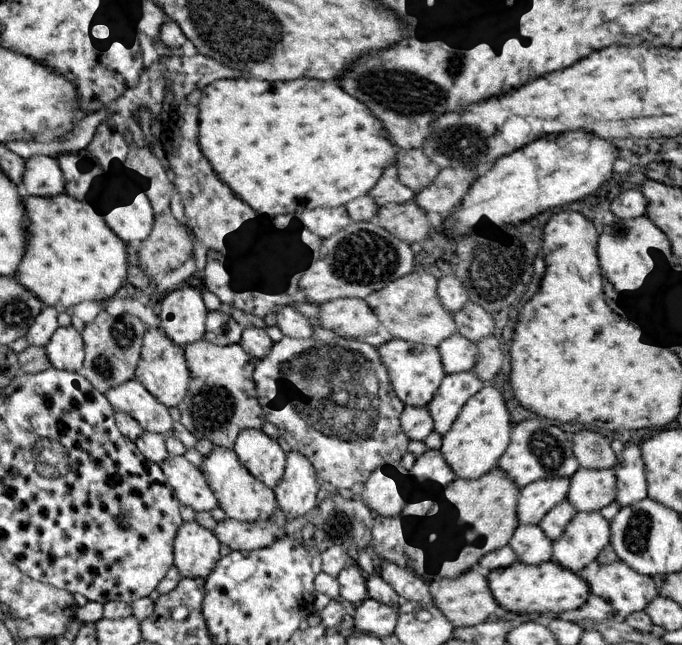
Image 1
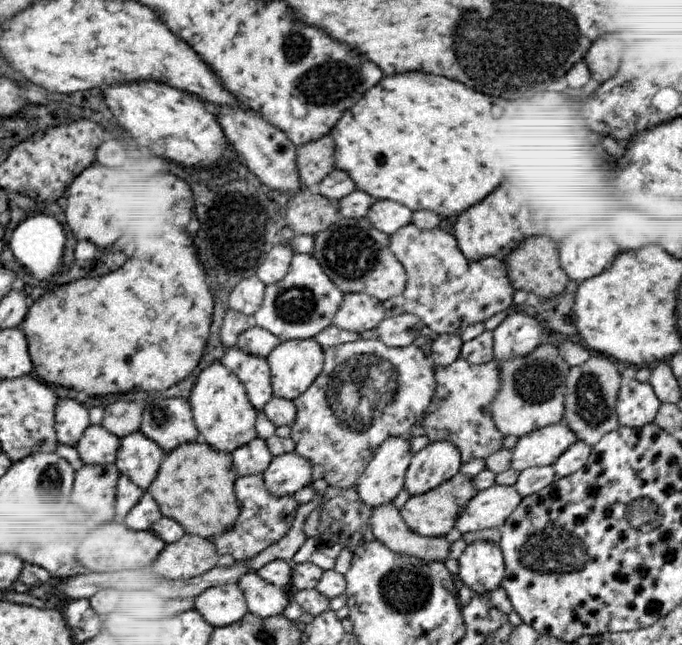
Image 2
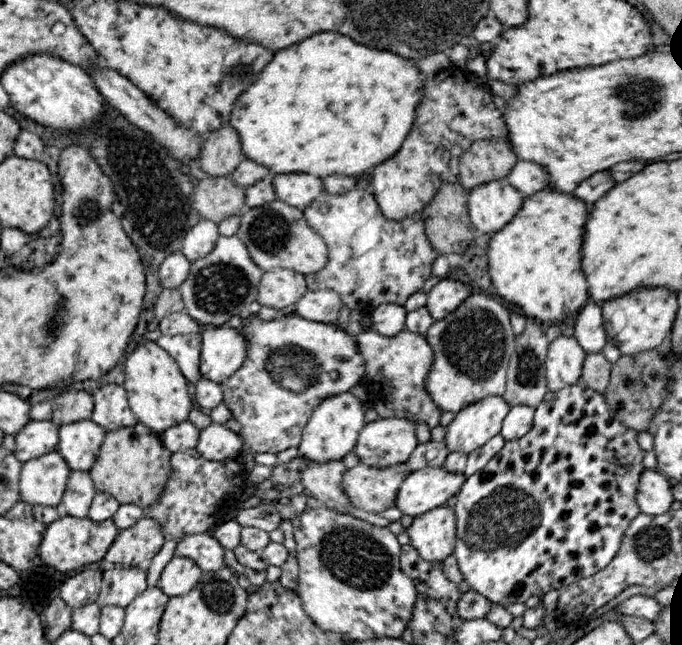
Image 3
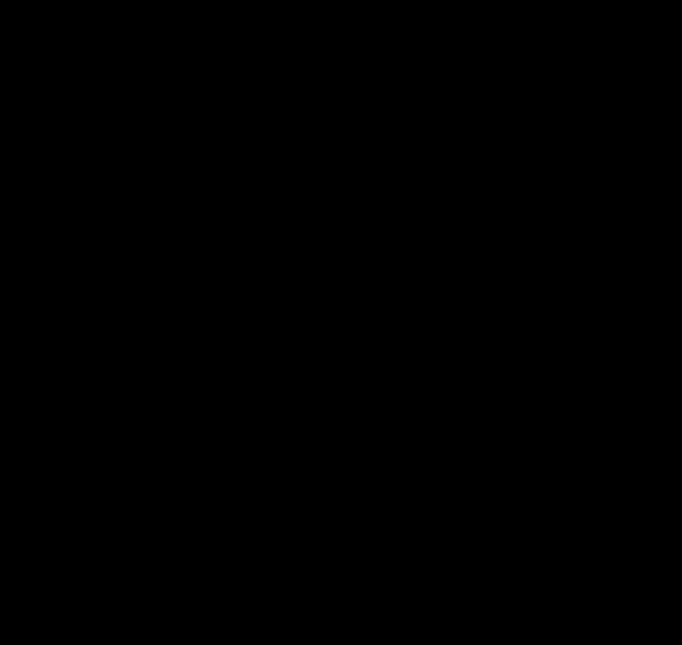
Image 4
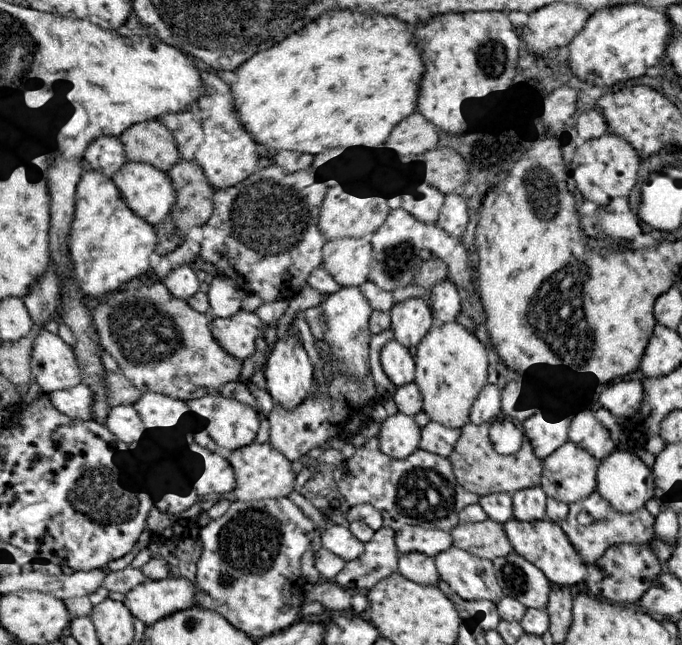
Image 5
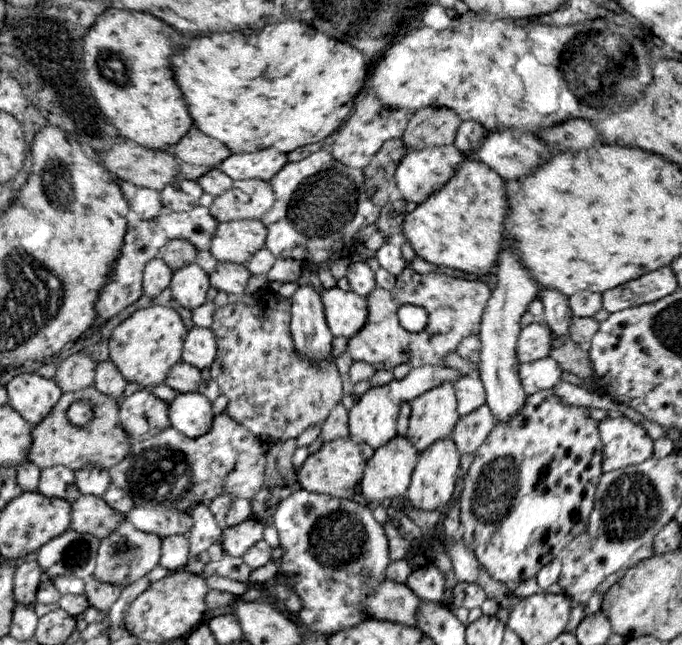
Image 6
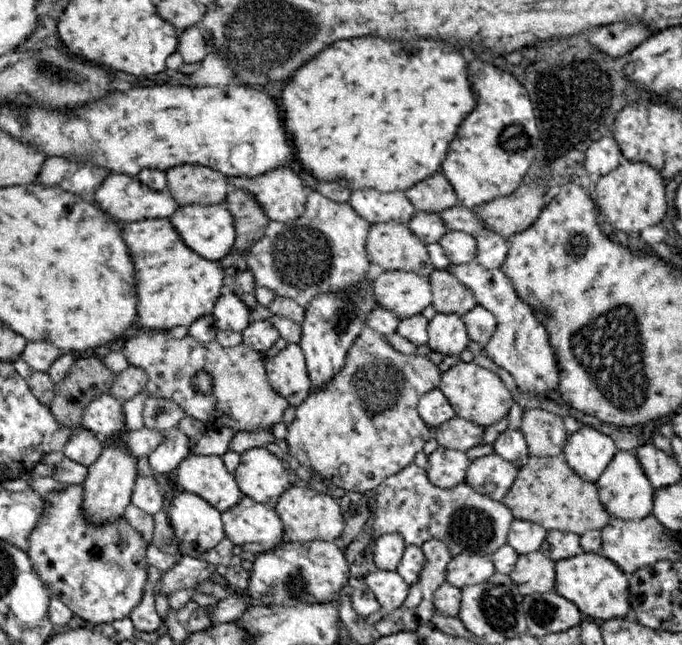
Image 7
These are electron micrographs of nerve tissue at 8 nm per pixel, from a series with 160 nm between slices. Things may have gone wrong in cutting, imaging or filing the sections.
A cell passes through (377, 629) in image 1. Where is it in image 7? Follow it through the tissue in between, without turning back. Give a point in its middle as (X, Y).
(463, 571)

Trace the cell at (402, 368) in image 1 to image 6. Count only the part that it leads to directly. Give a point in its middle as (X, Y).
(200, 346)

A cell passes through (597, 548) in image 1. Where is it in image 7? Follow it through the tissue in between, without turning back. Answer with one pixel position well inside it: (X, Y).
(625, 491)

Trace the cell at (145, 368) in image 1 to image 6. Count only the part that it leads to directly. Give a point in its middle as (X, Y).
(450, 303)

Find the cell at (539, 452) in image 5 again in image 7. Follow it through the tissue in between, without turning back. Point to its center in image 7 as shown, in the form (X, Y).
(589, 452)

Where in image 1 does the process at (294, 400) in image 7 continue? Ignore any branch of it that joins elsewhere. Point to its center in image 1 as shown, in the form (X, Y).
(222, 400)

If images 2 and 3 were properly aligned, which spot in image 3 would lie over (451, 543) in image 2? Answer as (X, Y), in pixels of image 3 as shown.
(411, 521)

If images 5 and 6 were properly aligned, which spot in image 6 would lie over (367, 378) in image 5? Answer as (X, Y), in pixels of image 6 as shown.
(238, 360)

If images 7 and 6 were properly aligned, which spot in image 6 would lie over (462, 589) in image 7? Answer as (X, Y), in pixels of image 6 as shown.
(159, 530)

